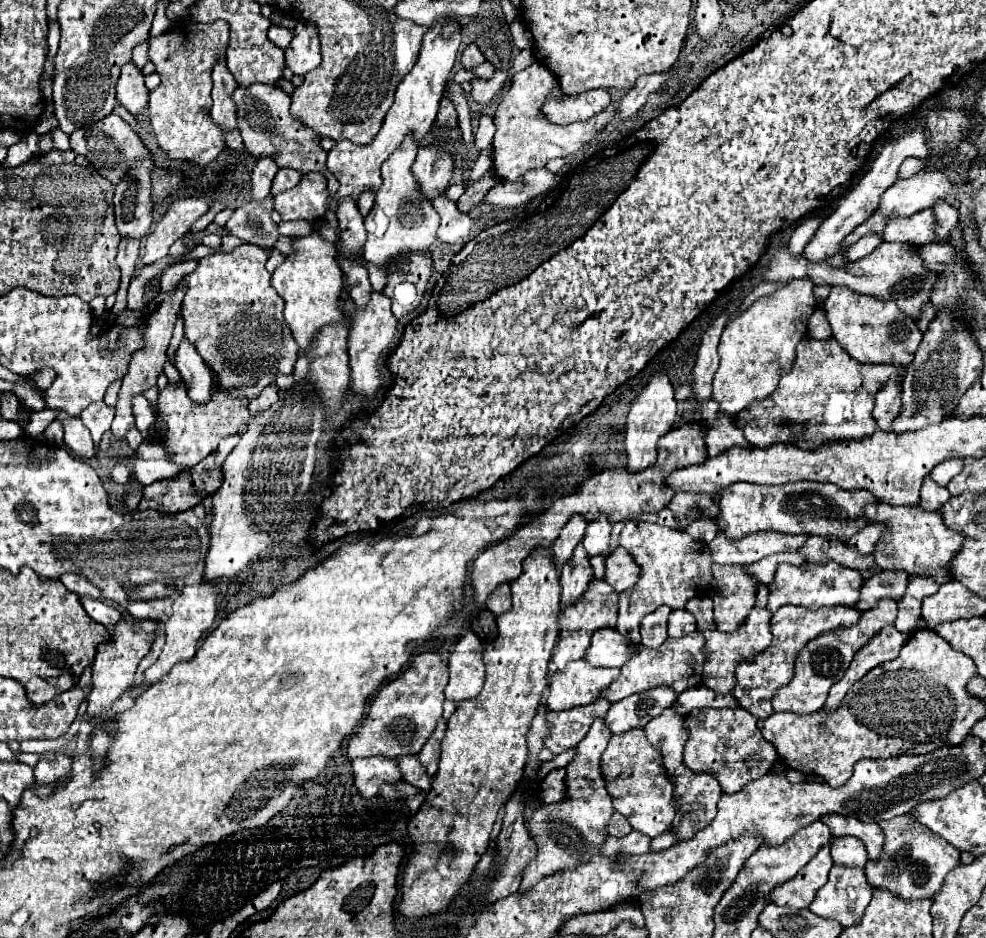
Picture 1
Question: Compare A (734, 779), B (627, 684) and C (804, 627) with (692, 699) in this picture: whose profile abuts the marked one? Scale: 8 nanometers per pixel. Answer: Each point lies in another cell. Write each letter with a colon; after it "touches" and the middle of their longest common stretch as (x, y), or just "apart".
A: touches (712, 707)
B: touches (688, 688)
C: touches (736, 699)

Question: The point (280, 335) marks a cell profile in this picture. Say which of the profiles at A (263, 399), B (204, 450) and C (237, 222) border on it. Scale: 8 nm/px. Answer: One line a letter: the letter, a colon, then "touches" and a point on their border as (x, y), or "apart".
A: touches (262, 390)
B: touches (231, 391)
C: touches (257, 245)

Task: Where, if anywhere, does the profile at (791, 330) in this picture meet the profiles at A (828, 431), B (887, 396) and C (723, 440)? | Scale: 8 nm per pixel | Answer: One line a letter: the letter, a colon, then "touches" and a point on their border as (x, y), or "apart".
A: touches (778, 380)
B: apart
C: touches (719, 411)

